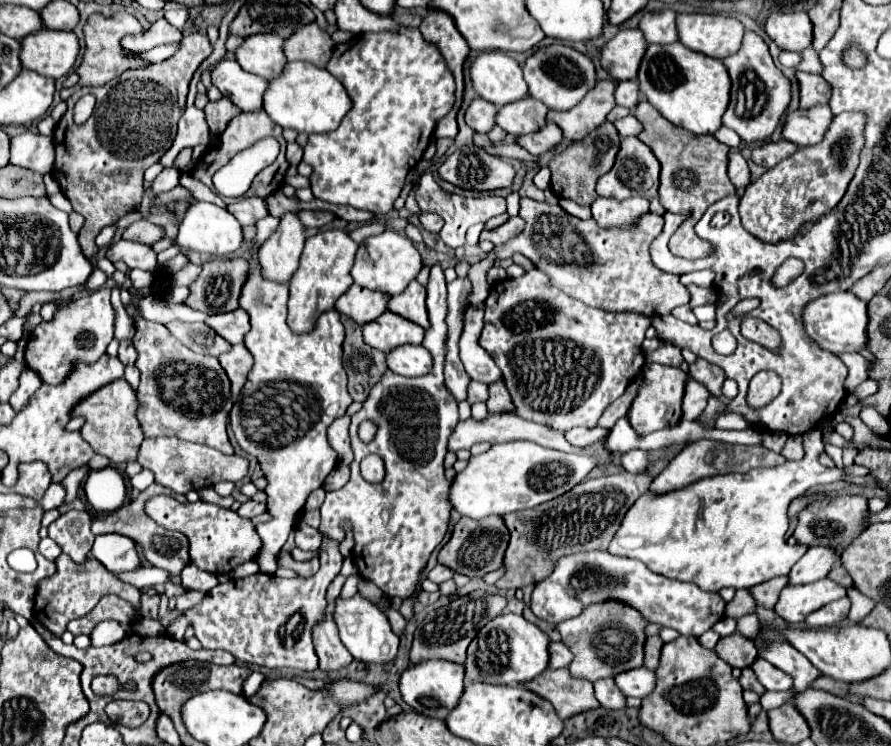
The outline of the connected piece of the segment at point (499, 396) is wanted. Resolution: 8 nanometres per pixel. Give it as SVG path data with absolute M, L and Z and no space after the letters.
M493 382L493 386L489 386L489 400L487 400L487 408L489 412L507 412L507 410L515 410L509 398L509 392L505 388L505 382Z

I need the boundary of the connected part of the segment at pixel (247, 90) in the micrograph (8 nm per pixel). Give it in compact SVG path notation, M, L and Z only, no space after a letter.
M221 60L213 72L213 84L221 90L225 98L229 98L243 112L263 110L263 94L269 88L269 82L261 76L253 76L235 60Z

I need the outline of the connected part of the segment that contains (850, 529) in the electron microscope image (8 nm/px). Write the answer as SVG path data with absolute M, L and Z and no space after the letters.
M837 496L829 502L813 502L799 514L799 524L793 532L797 544L813 546L841 546L841 552L853 544L853 540L863 532L861 518L865 518L865 510L869 510L867 500L863 496Z

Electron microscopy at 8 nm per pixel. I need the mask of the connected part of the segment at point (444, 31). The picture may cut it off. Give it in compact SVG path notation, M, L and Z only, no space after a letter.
M425 8L425 16L421 20L419 26L421 34L425 36L425 40L431 40L439 46L441 54L445 56L451 72L455 74L455 82L457 82L457 90L463 90L463 64L469 56L469 44L465 44L461 32L457 30L455 22L451 16L447 16L445 12L437 10L437 8Z

